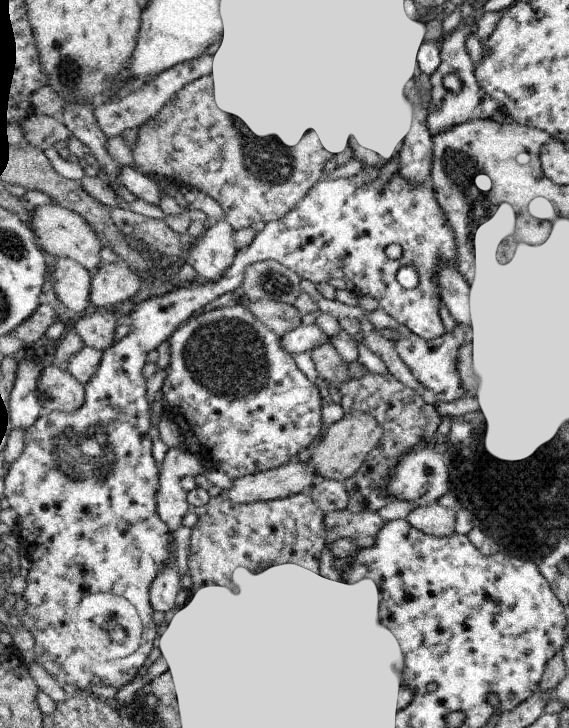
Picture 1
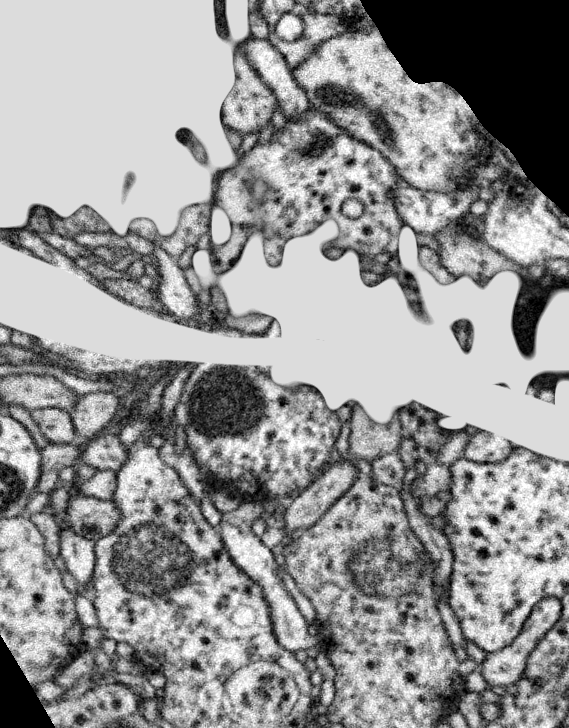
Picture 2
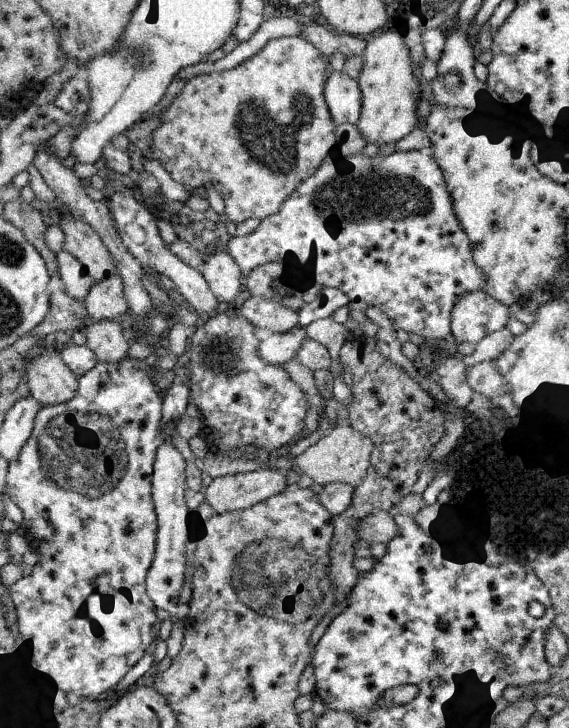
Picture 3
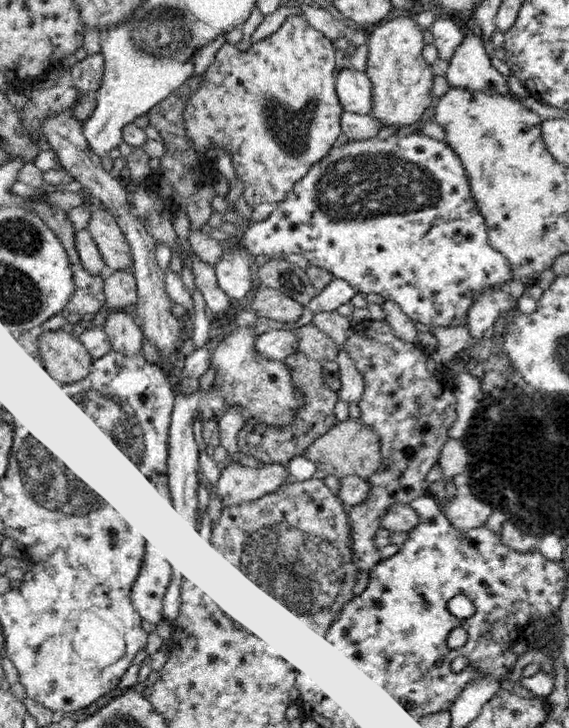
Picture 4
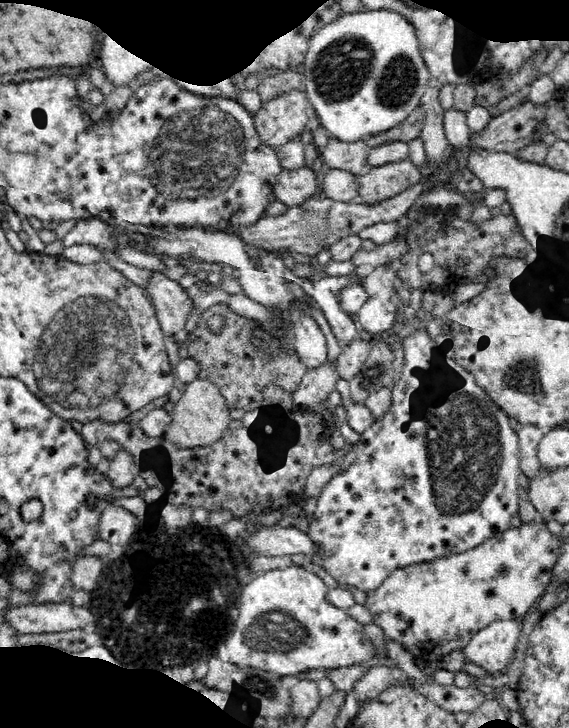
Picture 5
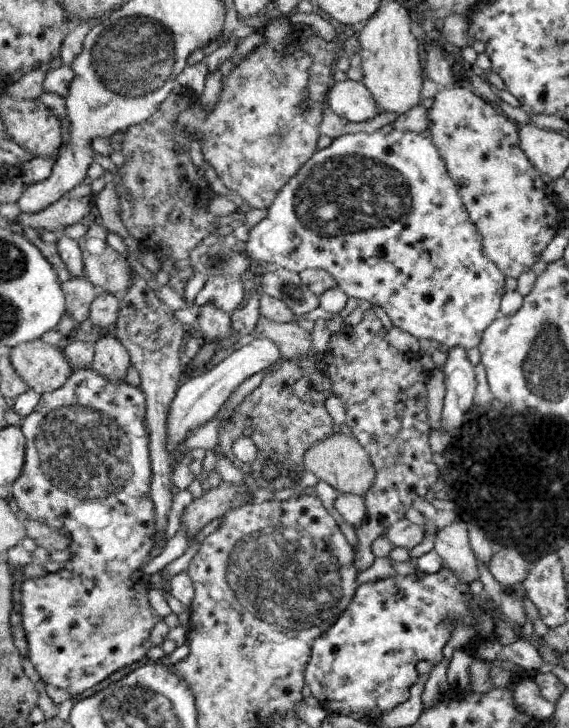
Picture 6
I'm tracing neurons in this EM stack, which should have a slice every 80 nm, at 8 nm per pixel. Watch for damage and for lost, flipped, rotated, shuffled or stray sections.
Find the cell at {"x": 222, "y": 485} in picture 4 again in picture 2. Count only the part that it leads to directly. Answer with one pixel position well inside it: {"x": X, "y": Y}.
{"x": 309, "y": 508}

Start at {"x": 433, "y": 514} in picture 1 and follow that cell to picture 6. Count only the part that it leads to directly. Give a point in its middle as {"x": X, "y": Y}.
{"x": 451, "y": 543}

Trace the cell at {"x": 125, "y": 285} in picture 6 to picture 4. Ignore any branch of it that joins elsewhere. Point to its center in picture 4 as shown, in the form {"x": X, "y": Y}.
{"x": 112, "y": 244}

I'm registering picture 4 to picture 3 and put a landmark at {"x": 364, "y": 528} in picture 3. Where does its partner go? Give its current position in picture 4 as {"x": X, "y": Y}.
{"x": 376, "y": 517}

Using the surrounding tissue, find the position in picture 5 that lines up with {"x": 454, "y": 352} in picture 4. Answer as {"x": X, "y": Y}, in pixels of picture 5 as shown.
{"x": 286, "y": 522}

